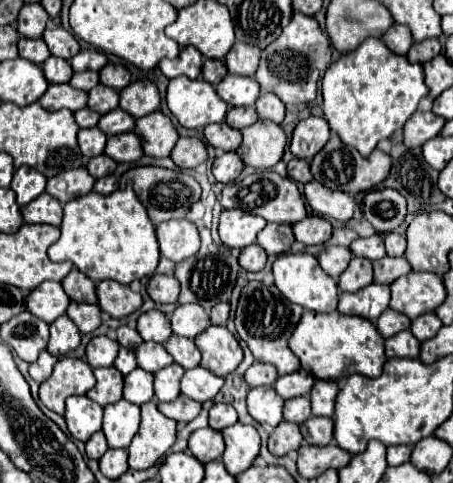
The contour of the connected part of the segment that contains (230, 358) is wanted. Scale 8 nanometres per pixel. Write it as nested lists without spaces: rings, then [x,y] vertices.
[[[209,327],[195,337],[195,345],[201,351],[201,367],[225,377],[235,371],[243,361],[243,349],[227,327]]]

